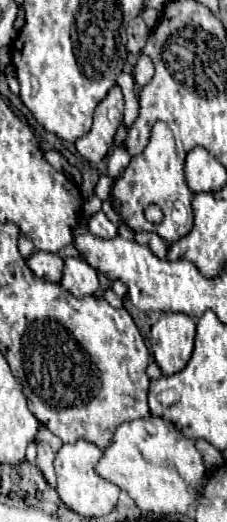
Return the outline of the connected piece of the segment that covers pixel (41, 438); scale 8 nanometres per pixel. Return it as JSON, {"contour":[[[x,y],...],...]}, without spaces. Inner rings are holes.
{"contour":[[[40,426],[40,432],[36,436],[36,448],[38,448],[38,458],[36,458],[36,468],[42,472],[44,480],[54,488],[56,486],[56,474],[52,468],[56,452],[62,448],[62,440],[54,436],[46,426]]]}

